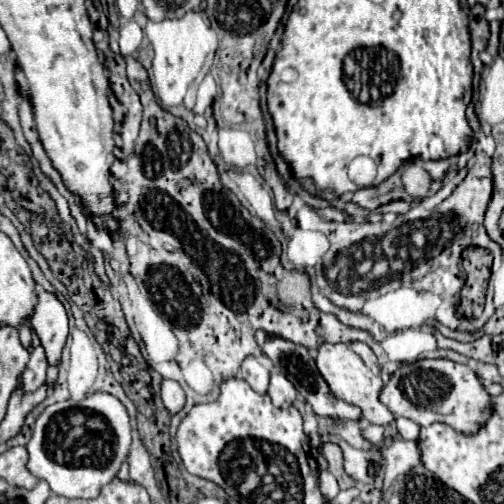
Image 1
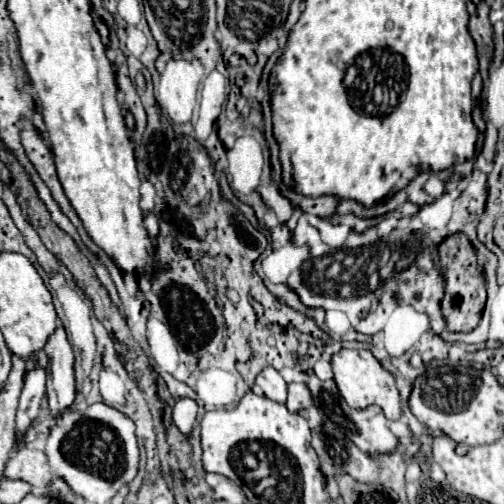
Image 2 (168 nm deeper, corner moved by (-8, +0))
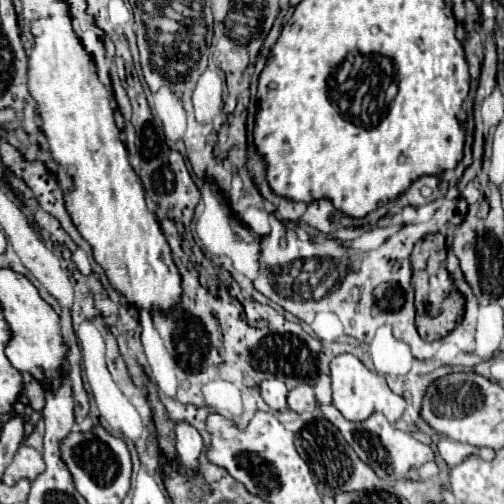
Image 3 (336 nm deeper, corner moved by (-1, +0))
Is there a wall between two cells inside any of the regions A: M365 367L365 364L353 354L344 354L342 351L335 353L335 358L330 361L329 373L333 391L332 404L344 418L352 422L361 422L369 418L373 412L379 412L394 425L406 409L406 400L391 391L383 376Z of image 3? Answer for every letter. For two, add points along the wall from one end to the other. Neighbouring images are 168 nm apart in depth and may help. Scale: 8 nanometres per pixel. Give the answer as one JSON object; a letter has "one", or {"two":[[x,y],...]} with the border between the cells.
{"A":"one"}

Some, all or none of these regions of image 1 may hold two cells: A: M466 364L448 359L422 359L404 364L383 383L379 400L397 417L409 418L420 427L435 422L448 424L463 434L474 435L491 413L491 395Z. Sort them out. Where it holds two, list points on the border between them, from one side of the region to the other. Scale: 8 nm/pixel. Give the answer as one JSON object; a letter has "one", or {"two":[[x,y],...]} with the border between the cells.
{"A":"one"}

